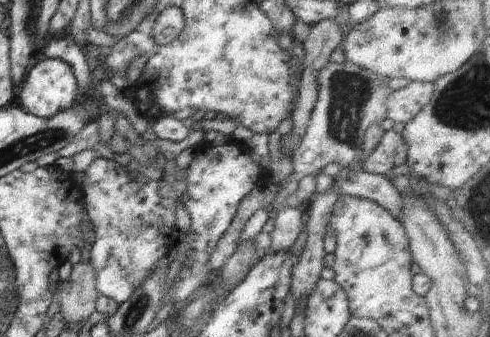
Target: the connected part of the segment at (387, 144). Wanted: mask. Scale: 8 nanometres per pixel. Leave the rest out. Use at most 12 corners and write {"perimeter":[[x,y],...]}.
{"perimeter":[[386,129],[361,175],[386,175],[407,161],[404,137]]}

